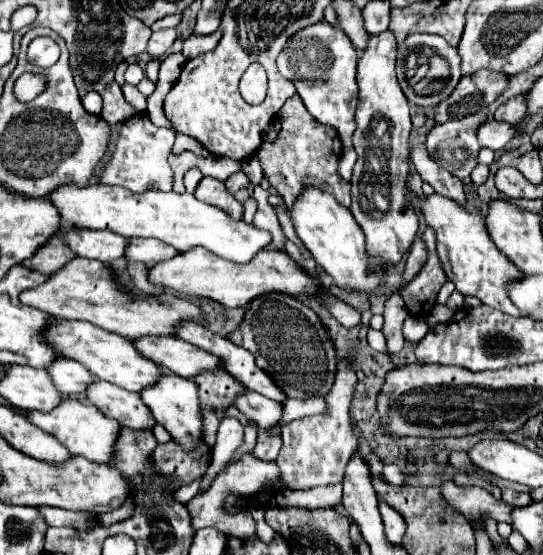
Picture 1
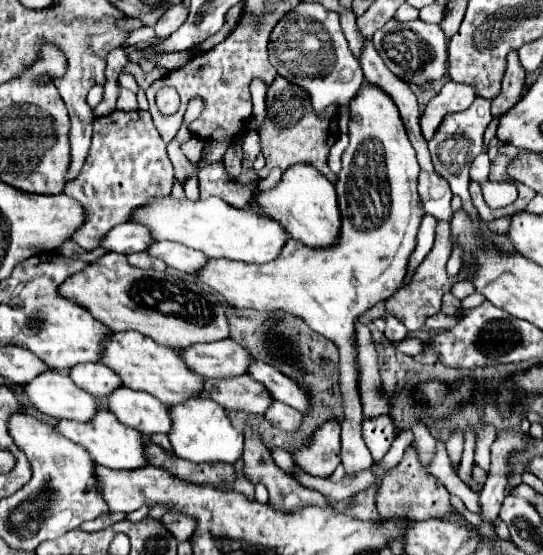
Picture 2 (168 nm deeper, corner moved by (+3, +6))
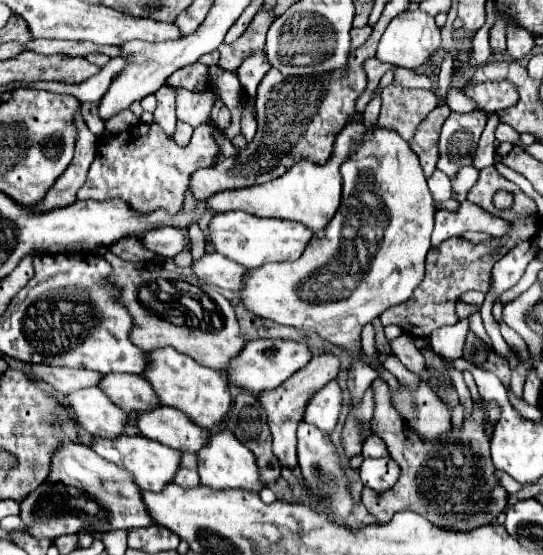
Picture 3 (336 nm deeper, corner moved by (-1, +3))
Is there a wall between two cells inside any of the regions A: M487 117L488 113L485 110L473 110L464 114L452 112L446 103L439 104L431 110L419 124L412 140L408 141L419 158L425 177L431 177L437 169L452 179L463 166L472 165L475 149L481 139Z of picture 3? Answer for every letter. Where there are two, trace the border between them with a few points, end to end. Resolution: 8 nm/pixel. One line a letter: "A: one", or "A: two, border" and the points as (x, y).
A: two, border (452, 112), (443, 122), (437, 138), (438, 157), (435, 165), (436, 168)

